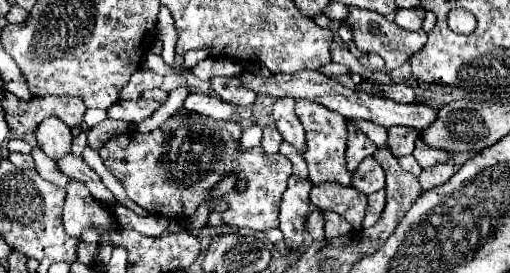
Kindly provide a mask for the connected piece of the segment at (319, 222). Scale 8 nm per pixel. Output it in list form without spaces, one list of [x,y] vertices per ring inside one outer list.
[[[315,209],[309,219],[307,219],[307,231],[309,235],[315,239],[315,241],[323,241],[323,227],[325,227],[325,217],[323,217],[323,211],[321,209]]]

